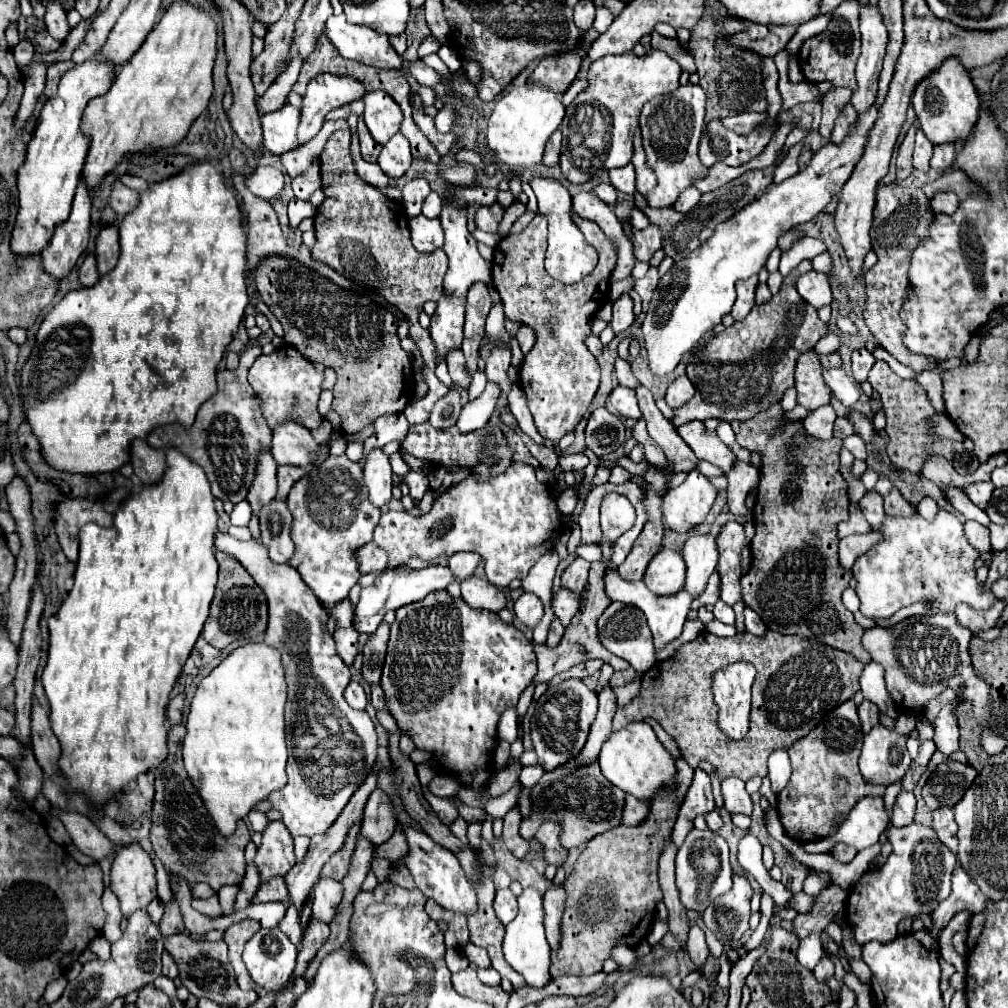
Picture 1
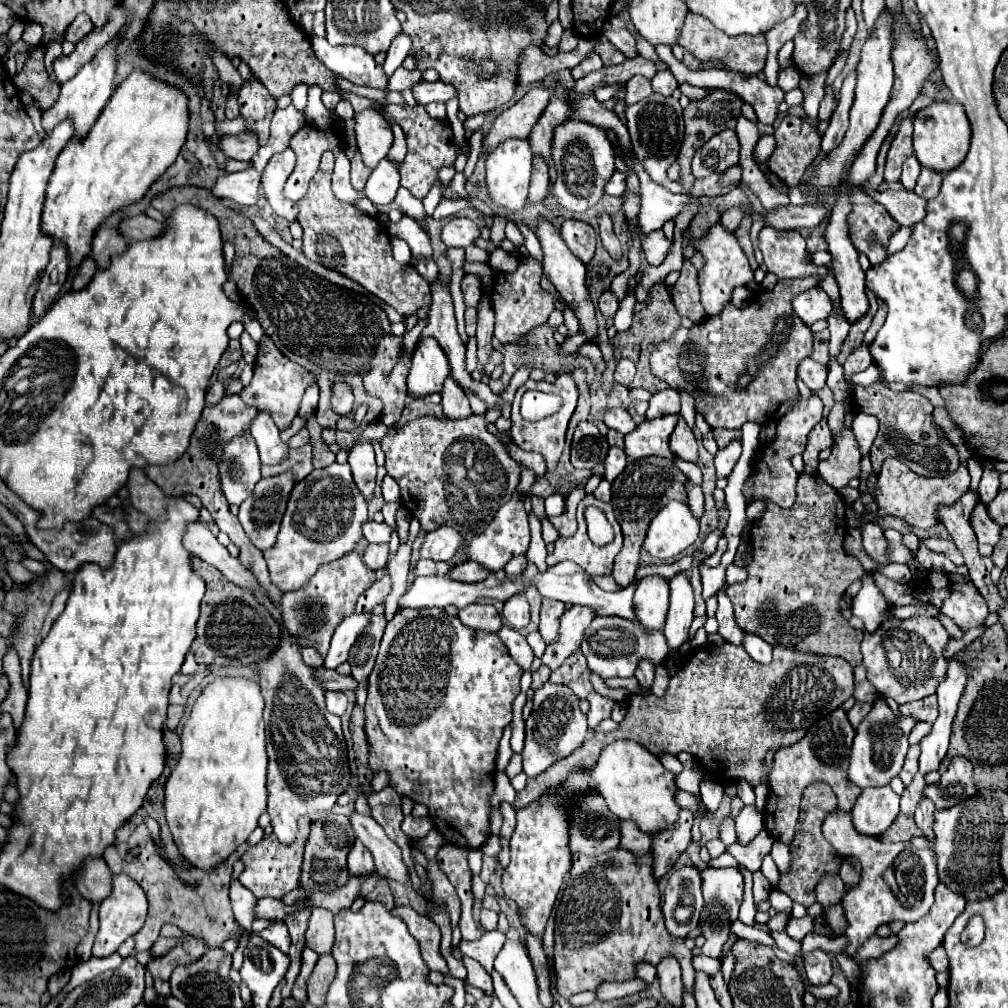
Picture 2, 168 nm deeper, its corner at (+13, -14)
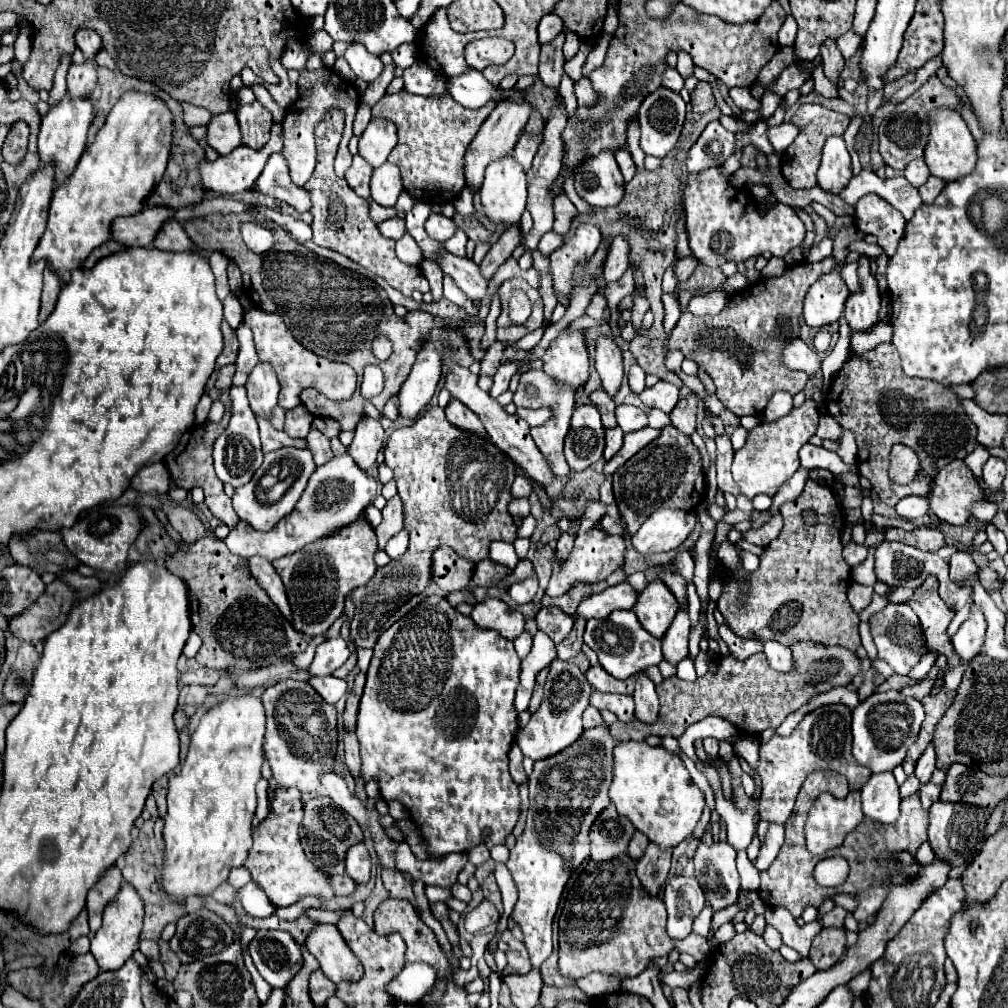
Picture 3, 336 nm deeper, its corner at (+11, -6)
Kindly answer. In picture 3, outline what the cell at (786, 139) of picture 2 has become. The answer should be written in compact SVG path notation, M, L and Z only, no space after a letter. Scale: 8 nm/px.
M802 104L796 110L792 122L798 124L802 130L800 130L798 138L788 148L788 154L782 162L782 174L792 188L812 188L812 186L816 186L816 170L820 164L820 154L822 154L822 146L824 146L826 138L828 136L842 136L844 130L848 128L850 118L846 114L832 112L832 110L818 106L818 104Z

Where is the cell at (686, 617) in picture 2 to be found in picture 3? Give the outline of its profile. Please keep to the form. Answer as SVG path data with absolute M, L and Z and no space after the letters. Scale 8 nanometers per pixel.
M678 610L672 626L668 628L666 636L662 638L662 654L664 660L676 666L688 656L688 634L690 634L690 618L688 612Z

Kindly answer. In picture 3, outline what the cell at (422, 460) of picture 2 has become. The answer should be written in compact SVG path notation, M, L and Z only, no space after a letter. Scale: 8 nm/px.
M434 406L412 426L394 430L387 441L384 460L394 470L398 494L404 502L404 530L410 536L410 546L404 556L390 560L386 570L384 566L378 568L366 586L352 590L356 612L350 622L350 634L354 644L362 648L372 648L380 626L406 600L426 590L432 580L432 552L436 548L452 546L460 556L480 562L488 558L490 542L514 542L518 536L518 528L508 514L510 488L516 478L514 462L490 440L454 428L442 408Z

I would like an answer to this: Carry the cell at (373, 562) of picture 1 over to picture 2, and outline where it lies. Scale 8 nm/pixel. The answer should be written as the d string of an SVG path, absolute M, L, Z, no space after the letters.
M370 544L362 556L362 562L366 564L368 570L384 568L386 560L388 560L388 546L380 546L380 544Z

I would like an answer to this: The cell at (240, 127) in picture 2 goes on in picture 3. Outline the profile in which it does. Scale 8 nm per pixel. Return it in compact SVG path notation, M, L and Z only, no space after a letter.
M182 102L182 112L184 112L184 124L188 124L188 126L198 126L198 124L204 126L212 118L208 110L188 104L188 102Z

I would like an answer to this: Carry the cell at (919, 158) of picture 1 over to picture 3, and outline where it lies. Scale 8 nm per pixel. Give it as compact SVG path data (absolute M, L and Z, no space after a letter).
M914 160L914 162L910 162L910 164L906 166L904 176L908 178L908 182L910 182L912 186L920 188L920 186L926 182L926 178L930 176L930 170L928 170L928 166L924 164L924 160Z

